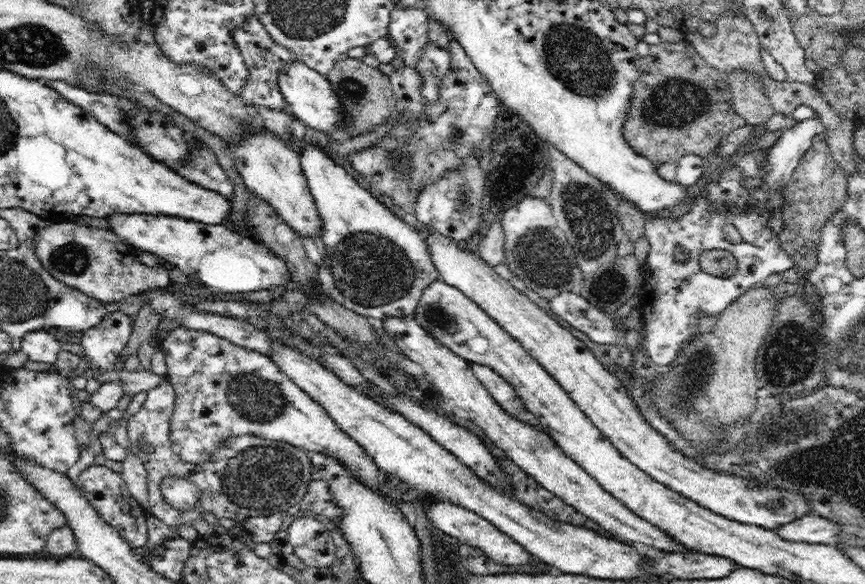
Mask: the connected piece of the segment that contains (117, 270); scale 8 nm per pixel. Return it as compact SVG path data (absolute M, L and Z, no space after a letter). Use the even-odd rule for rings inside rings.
M74 221L67 223L51 223L41 228L33 238L34 252L41 265L56 280L76 288L88 296L97 298L101 303L120 302L130 295L144 293L150 289L164 289L170 282L170 273L162 267L149 267L138 261L136 249L124 244L123 240L116 236L112 229L94 228L86 224L78 224Z

